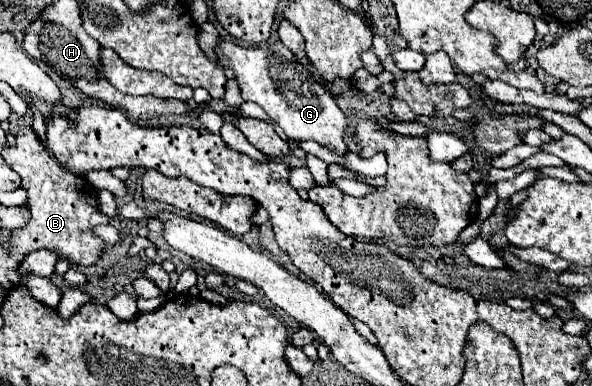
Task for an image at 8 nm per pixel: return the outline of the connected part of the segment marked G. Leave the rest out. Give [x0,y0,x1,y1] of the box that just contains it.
[217,42,349,156]

